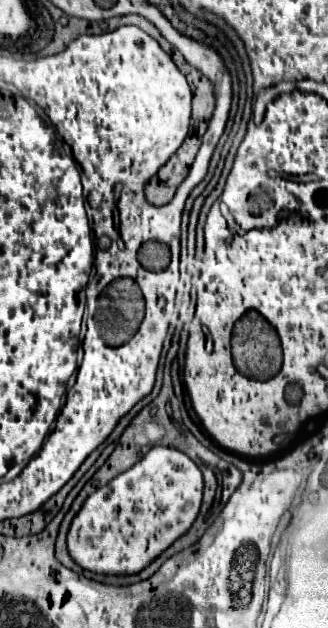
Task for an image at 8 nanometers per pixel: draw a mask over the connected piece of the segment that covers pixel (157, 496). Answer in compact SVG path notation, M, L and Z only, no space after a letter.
M154 446L138 464L98 488L82 504L68 532L70 558L96 574L142 572L196 520L202 502L202 472L180 450Z

